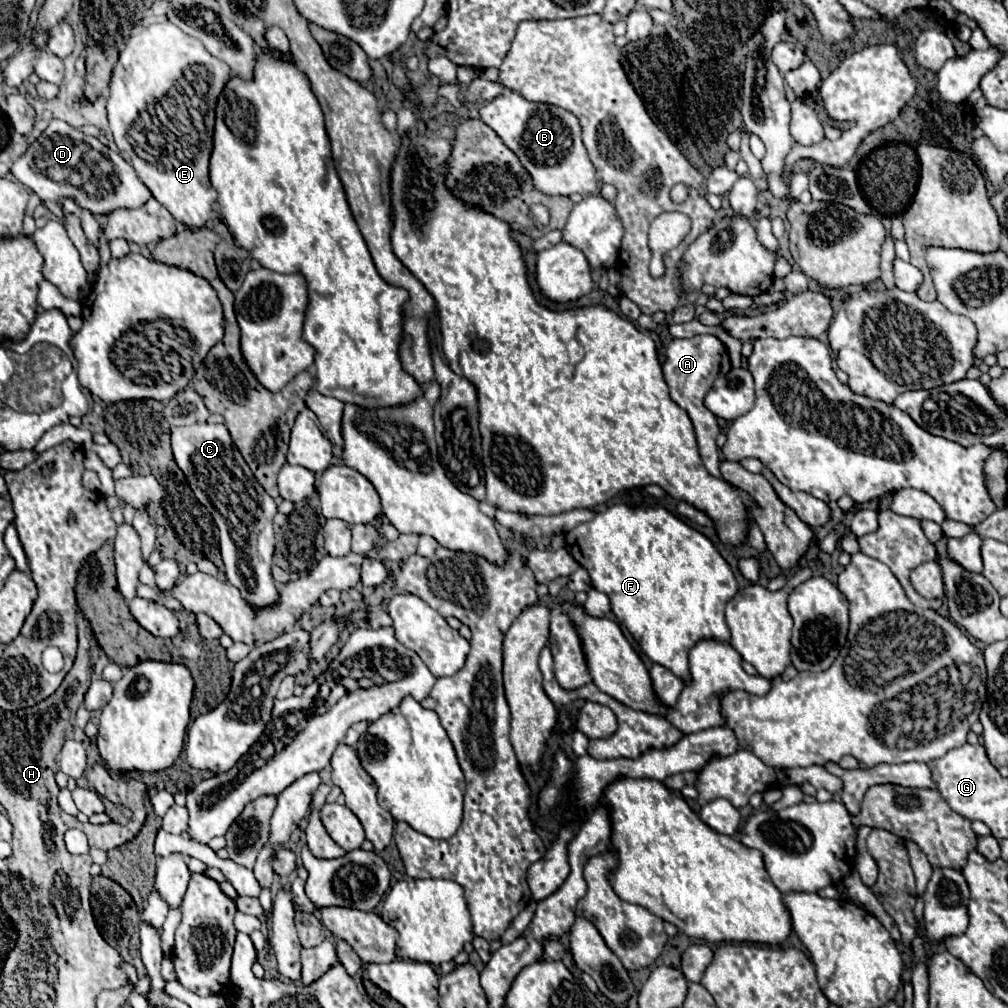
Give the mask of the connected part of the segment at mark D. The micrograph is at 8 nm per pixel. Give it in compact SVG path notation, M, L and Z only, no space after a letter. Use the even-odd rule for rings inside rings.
M61 120L51 122L47 132L13 164L11 174L29 186L43 202L73 198L77 206L91 210L95 216L107 216L119 208L141 208L151 198L147 186L121 154Z

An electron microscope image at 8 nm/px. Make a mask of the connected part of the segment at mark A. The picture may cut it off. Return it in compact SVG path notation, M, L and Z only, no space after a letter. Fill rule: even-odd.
M705 334L705 336L685 338L685 340L675 338L667 346L667 356L665 356L665 362L663 362L663 376L665 376L665 382L669 386L669 394L689 414L689 418L695 426L695 436L697 436L701 460L703 460L703 464L705 464L705 468L711 476L721 476L719 474L719 462L721 460L719 460L719 450L715 446L719 426L717 426L715 414L705 408L703 398L711 390L715 378L721 372L721 362L725 362L725 360L729 360L725 344L719 338Z

